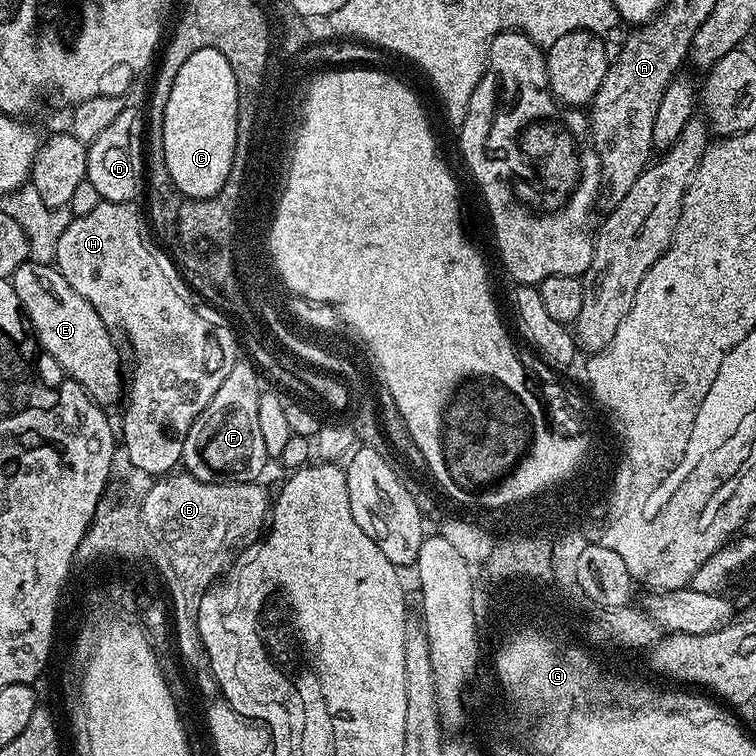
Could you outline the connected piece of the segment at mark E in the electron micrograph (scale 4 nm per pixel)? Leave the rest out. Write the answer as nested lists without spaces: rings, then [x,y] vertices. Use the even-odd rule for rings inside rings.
[[[25,262],[22,266],[18,266],[18,270],[10,279],[20,299],[27,323],[39,340],[40,347],[58,361],[64,373],[77,380],[87,390],[89,396],[101,406],[109,406],[108,404],[114,403],[119,396],[121,399],[126,388],[122,379],[122,352],[106,330],[102,318],[98,318],[98,310],[94,310],[94,306],[90,306],[90,302],[86,302],[86,298],[82,298],[82,294],[78,294],[78,290],[74,290],[74,286],[70,286],[66,278],[62,278],[60,269],[52,264]]]

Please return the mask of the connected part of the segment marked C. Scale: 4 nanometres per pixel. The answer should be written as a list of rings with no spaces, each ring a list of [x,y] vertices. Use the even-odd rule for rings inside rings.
[[[208,48],[195,50],[195,52],[190,55],[190,58],[187,58],[186,62],[182,64],[182,68],[178,70],[178,76],[174,78],[173,85],[170,86],[170,102],[166,102],[165,122],[162,126],[162,146],[164,147],[164,163],[162,168],[163,171],[168,171],[168,176],[172,179],[173,186],[181,192],[181,197],[187,198],[189,201],[208,199],[212,195],[218,194],[218,192],[223,189],[223,184],[227,180],[227,175],[230,174],[231,164],[234,162],[237,126],[238,86],[236,85],[234,71],[232,71],[230,63],[228,63],[225,55],[220,53],[218,49]]]

